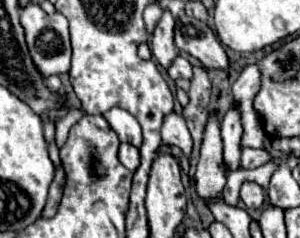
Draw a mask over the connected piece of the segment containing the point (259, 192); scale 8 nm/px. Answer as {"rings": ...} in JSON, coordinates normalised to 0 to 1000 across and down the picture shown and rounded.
{"rings":[[[827,765],[827,773],[813,773],[807,798],[800,798],[800,832],[807,832],[807,849],[820,857],[820,874],[847,882],[847,874],[873,866],[873,849],[880,849],[880,790]]]}

